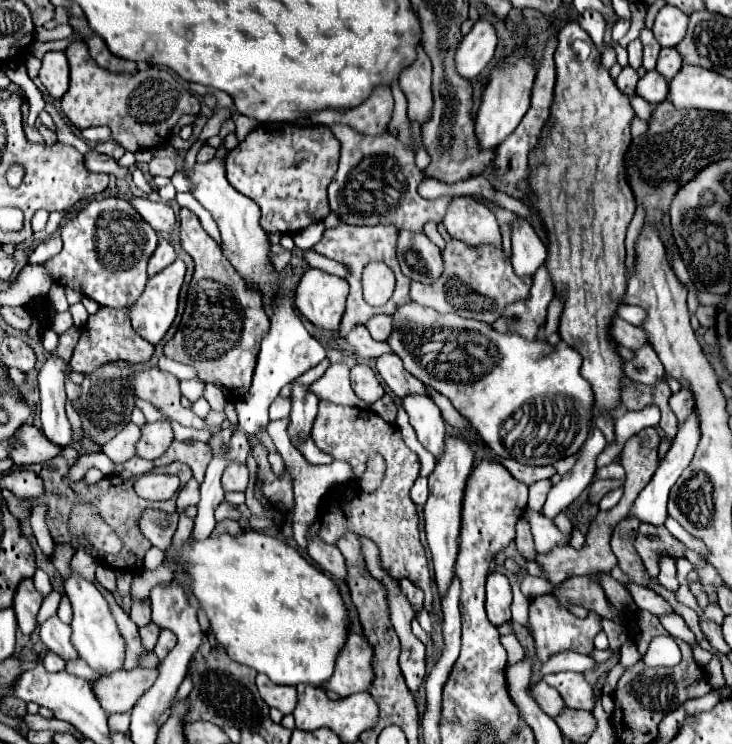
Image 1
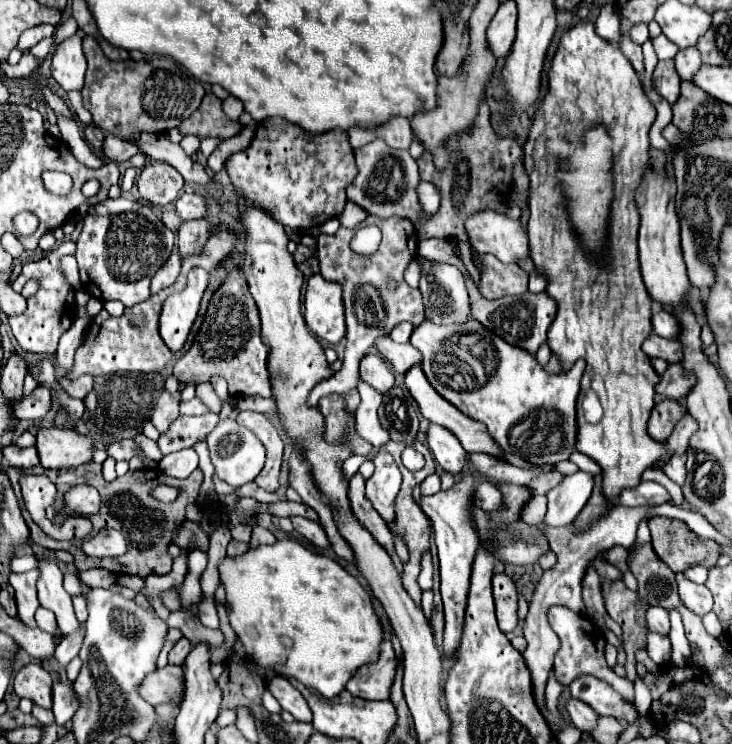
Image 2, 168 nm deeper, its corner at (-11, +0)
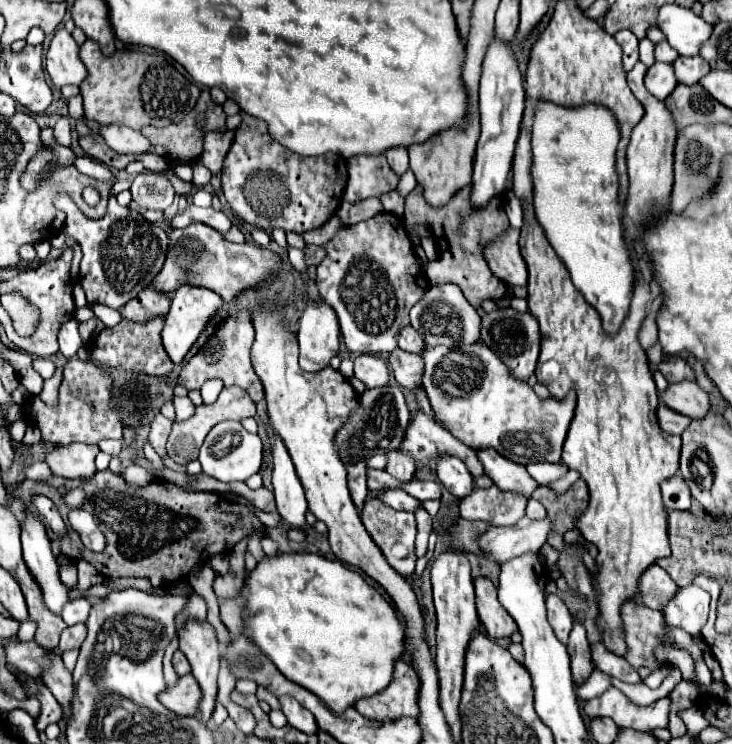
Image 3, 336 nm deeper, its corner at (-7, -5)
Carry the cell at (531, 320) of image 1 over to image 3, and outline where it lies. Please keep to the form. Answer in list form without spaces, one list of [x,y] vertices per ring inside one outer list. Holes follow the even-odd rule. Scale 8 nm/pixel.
[[[501,308],[493,310],[481,316],[481,340],[509,366],[511,374],[519,380],[527,380],[537,364],[539,358],[539,344],[541,344],[541,332],[535,316],[531,312],[517,312],[515,308]]]

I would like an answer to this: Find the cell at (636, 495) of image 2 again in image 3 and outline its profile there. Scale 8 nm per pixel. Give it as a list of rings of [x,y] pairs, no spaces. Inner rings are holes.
[[[679,476],[665,480],[661,484],[661,494],[665,510],[689,510],[691,506],[691,492],[687,484],[683,484],[683,478]]]

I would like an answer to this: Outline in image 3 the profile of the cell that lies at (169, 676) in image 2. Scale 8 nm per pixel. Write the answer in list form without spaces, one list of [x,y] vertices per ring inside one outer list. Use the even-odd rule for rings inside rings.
[[[191,674],[179,676],[175,686],[169,686],[163,692],[159,692],[159,702],[177,716],[193,716],[199,700],[201,700],[201,690],[197,682],[191,678]]]

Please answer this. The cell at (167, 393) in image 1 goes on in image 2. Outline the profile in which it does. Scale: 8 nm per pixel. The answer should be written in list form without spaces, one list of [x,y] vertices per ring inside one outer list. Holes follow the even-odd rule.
[[[163,391],[155,409],[153,409],[153,415],[151,415],[151,423],[155,425],[155,429],[159,433],[165,433],[169,429],[169,425],[179,417],[179,403],[167,393]]]

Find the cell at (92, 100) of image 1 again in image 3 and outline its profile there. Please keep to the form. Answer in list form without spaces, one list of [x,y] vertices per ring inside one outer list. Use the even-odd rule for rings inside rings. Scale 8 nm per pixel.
[[[87,40],[79,48],[79,56],[87,68],[87,78],[81,82],[81,96],[85,118],[89,122],[97,122],[99,126],[119,124],[133,130],[141,130],[145,126],[163,128],[183,120],[183,116],[197,104],[197,84],[179,62],[163,52],[123,50],[105,58],[99,50],[99,44]]]

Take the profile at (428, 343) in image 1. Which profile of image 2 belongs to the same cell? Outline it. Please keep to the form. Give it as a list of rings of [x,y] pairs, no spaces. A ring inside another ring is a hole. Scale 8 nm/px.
[[[475,319],[463,327],[439,327],[423,321],[411,335],[411,345],[423,355],[421,367],[435,391],[475,421],[485,423],[499,445],[531,463],[559,463],[575,451],[575,403],[585,371],[583,359],[567,373],[547,375],[535,355],[511,347]]]

